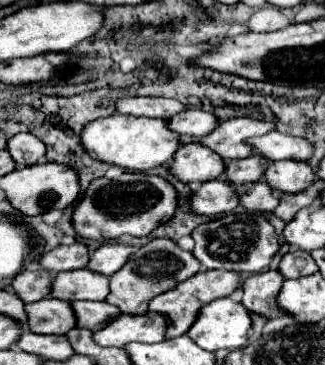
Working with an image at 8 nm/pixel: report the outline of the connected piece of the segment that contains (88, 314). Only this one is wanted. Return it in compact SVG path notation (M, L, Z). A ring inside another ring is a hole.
M72 302L72 308L76 312L78 326L90 328L90 330L102 330L106 322L114 320L120 314L120 308L108 304L108 302Z

